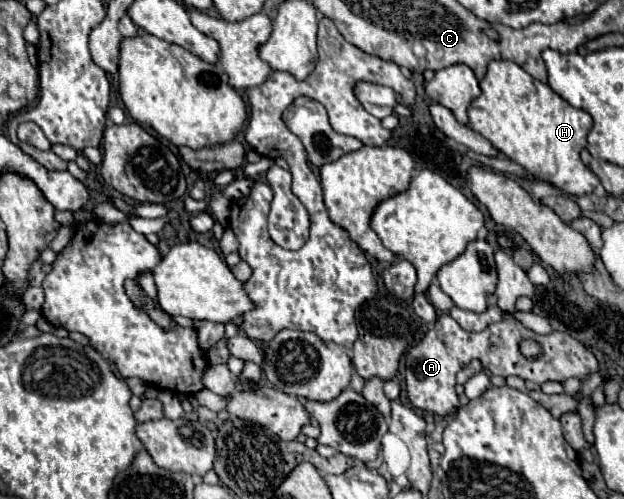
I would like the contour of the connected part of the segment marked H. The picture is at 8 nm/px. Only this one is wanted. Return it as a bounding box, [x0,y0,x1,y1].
[469,60,599,196]

